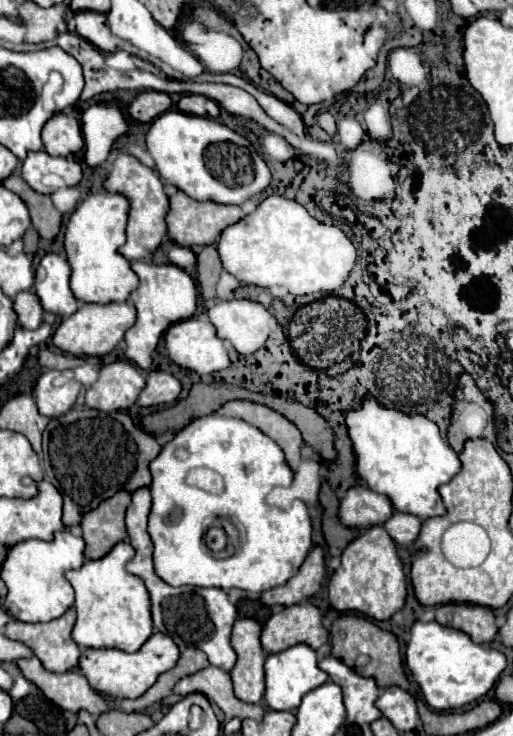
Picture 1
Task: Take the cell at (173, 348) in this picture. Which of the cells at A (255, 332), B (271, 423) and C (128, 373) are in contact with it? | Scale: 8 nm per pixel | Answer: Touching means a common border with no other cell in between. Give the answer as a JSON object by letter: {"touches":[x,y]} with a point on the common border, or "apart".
{"A":{"touches":[215,329]},"B":"apart","C":"apart"}

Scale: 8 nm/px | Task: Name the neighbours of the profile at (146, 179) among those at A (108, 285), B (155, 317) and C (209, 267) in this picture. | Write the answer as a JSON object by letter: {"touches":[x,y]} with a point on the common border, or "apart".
{"A":{"touches":[126,221]},"B":{"touches":[140,260]},"C":"apart"}

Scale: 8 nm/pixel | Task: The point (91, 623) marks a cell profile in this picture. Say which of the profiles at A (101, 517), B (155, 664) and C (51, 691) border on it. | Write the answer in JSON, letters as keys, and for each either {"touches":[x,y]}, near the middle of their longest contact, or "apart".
{"A":{"touches":[107,552]},"B":{"touches":[117,647]},"C":"apart"}

